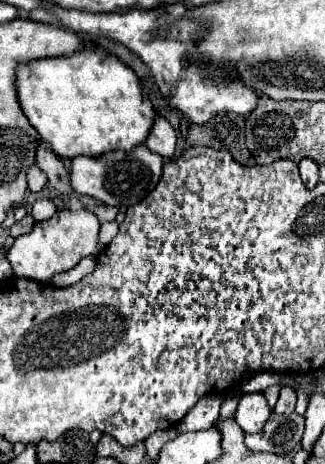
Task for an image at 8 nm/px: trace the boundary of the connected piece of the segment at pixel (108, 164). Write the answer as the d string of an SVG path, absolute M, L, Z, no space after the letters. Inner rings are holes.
M140 145L140 147L136 147L136 151L128 151L128 153L112 151L112 153L104 153L100 157L76 157L76 159L72 159L72 165L70 165L70 183L72 183L74 191L82 193L82 195L90 195L110 207L116 207L122 201L124 203L142 201L152 191L152 187L156 187L160 175L162 175L160 157L152 155L152 151L148 151L148 147L144 147L144 145Z

